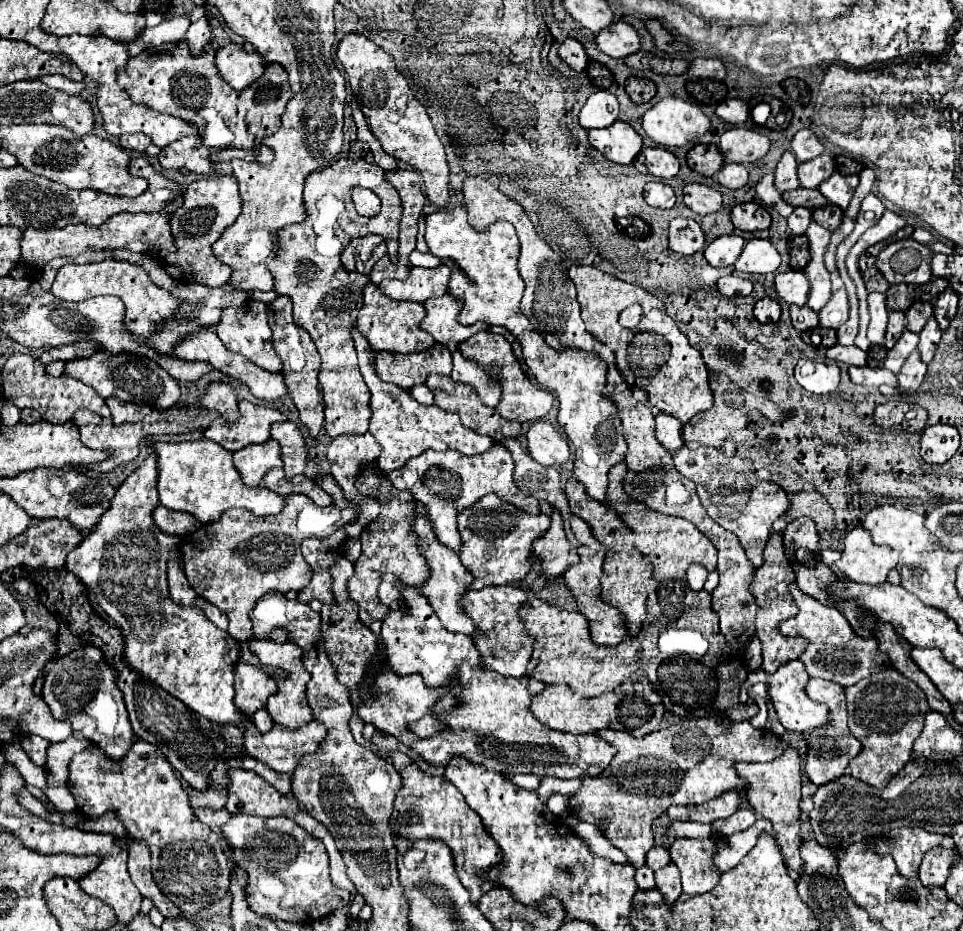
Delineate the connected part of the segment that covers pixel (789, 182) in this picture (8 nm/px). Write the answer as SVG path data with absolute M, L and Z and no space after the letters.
M786 151L782 155L782 159L778 161L778 167L776 167L776 187L778 187L780 193L800 187L800 181L798 181L798 175L796 175L796 167L798 167L796 157L790 151Z

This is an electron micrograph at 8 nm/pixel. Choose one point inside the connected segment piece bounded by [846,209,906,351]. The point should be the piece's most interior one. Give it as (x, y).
(889, 223)

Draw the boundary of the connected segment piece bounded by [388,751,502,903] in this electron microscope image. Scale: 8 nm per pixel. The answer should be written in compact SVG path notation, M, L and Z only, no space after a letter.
M388 751L388 759L394 763L398 773L402 775L402 789L396 795L394 801L394 813L392 813L392 827L398 831L394 835L404 839L440 839L444 841L452 853L458 877L462 885L470 891L470 901L478 903L478 899L494 889L492 883L484 883L484 879L478 877L478 873L488 871L492 865L496 865L502 859L502 851L498 843L490 837L490 833L484 829L482 819L476 811L472 811L464 795L446 779L446 777L434 777L426 775L408 755L400 751Z

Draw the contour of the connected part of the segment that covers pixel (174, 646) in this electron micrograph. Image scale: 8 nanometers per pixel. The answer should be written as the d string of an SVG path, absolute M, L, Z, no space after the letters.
M152 453L118 487L96 529L74 551L70 551L66 569L82 579L82 583L96 595L98 605L120 627L124 635L124 659L132 669L154 679L154 683L198 715L218 725L232 723L244 733L246 753L278 773L290 773L298 755L318 748L326 737L326 728L318 727L318 723L308 723L290 731L274 725L270 731L260 733L248 715L242 719L234 705L234 667L240 651L238 641L228 641L228 633L212 625L200 609L184 609L170 599L166 561L178 539L162 535L150 519L150 511L158 505L156 483L158 463Z

